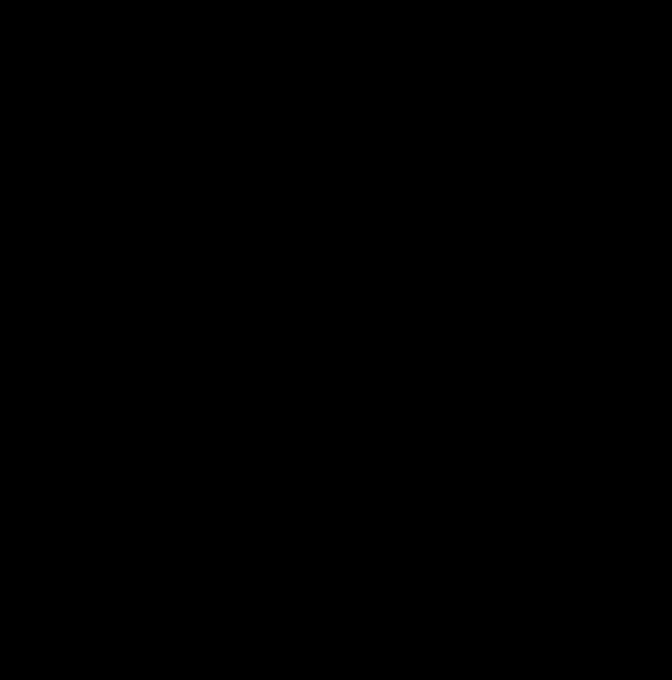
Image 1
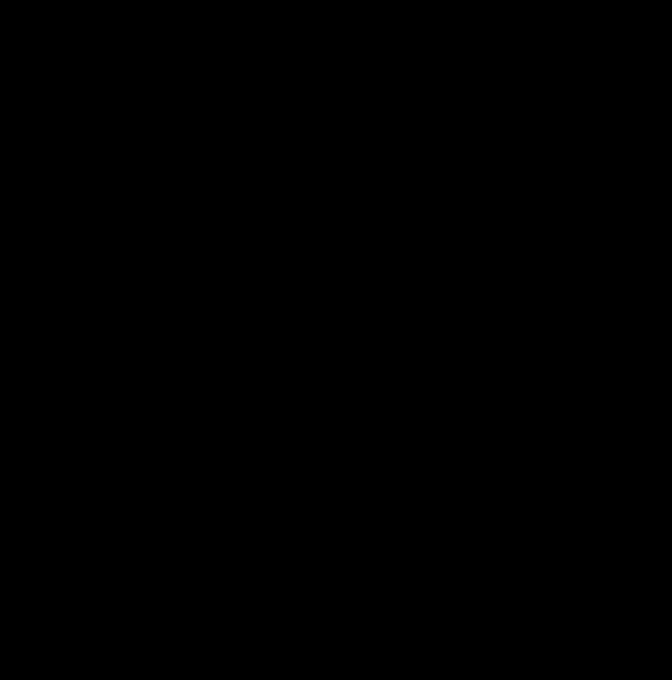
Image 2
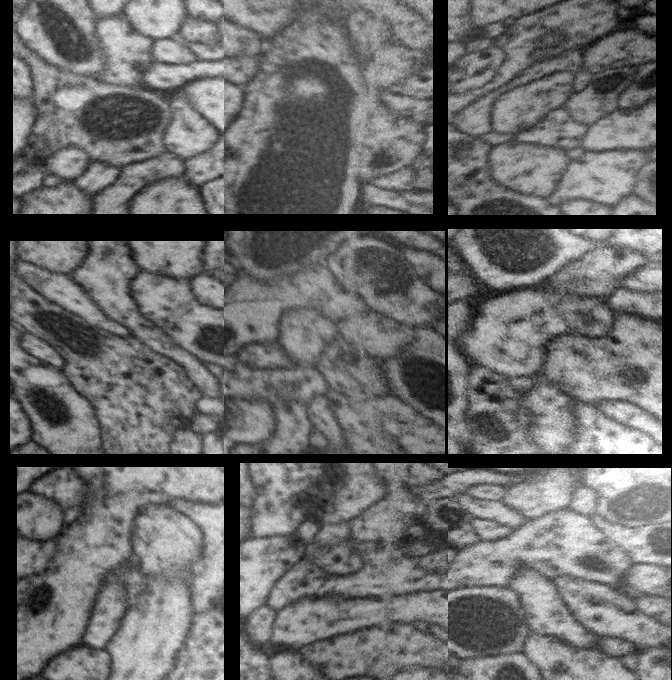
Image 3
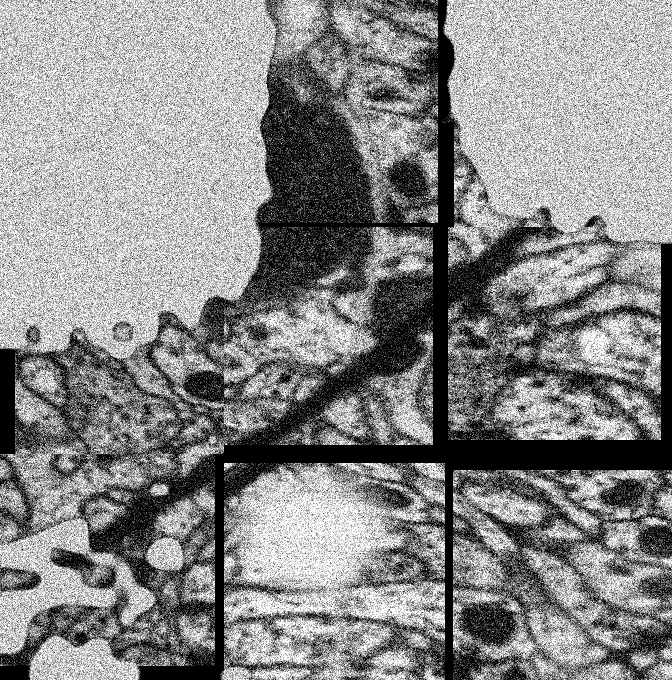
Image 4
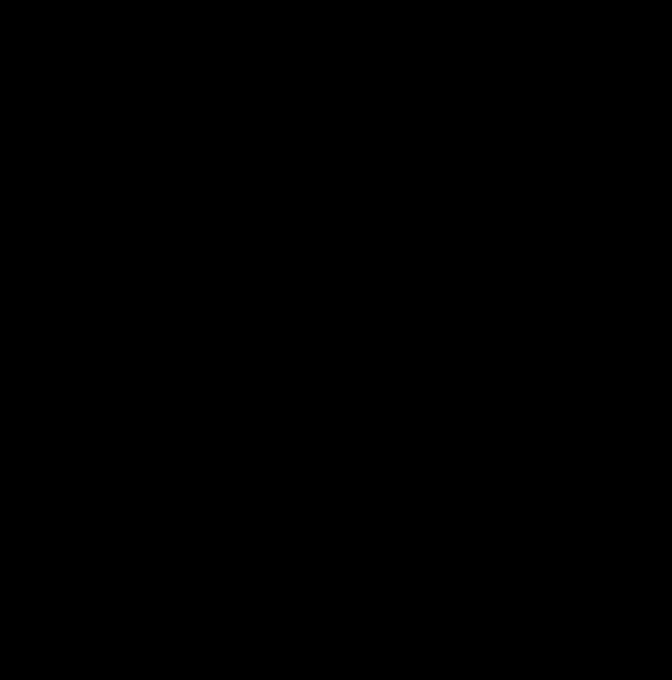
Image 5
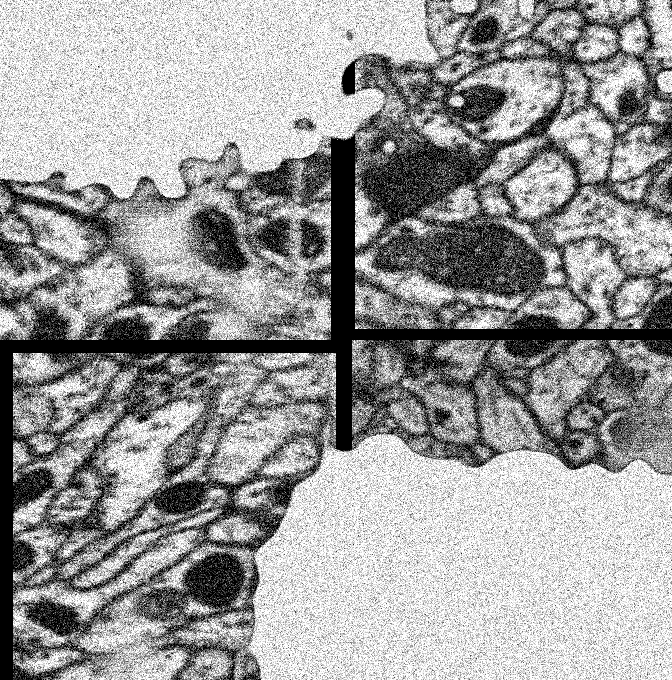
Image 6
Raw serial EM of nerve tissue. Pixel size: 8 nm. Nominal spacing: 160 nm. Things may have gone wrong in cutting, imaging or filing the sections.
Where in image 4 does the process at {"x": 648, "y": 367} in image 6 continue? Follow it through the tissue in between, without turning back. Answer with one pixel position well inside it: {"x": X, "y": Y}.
{"x": 42, "y": 376}

